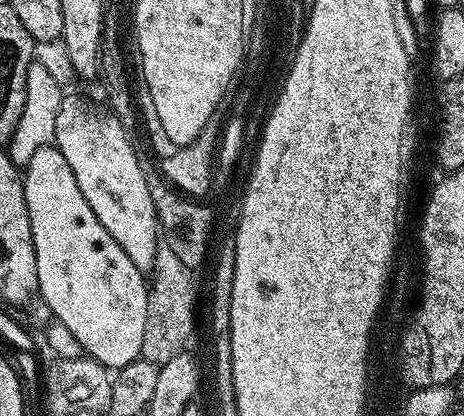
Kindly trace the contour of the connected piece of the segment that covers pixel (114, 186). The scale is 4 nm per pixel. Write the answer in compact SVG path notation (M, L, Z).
M62 95L59 114L55 118L53 144L61 151L63 158L67 158L67 166L71 166L75 182L79 182L79 190L83 190L83 198L87 198L91 210L95 210L95 218L103 222L103 230L107 230L107 234L111 234L111 238L115 238L115 242L123 246L123 250L129 255L131 262L135 262L141 273L149 274L153 271L155 254L159 247L156 208L152 204L151 193L130 138L117 115L114 115L108 107L101 104L100 106L92 104L85 96Z

